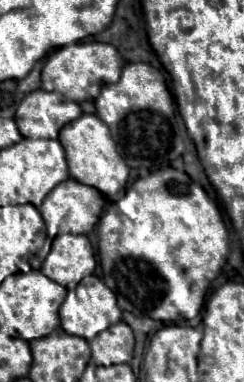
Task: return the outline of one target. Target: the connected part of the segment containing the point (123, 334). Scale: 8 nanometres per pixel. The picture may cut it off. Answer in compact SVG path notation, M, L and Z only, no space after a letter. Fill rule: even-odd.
M120 321L108 327L106 331L98 333L90 341L90 349L94 365L130 363L134 353L134 333L124 321Z

